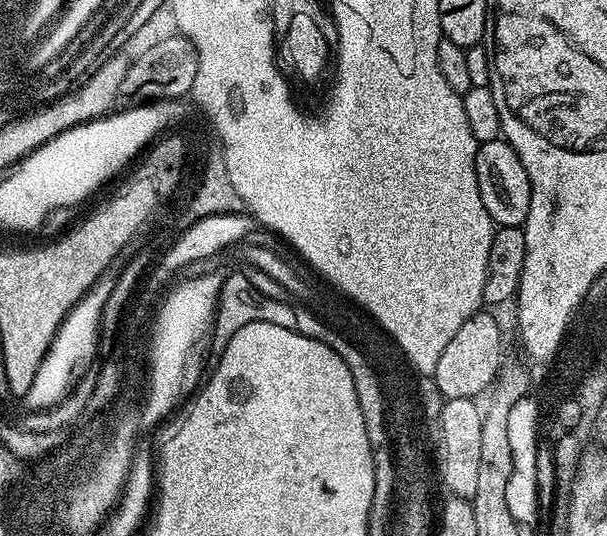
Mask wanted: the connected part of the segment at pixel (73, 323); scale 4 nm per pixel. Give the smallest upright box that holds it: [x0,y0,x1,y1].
[25,255,128,409]

